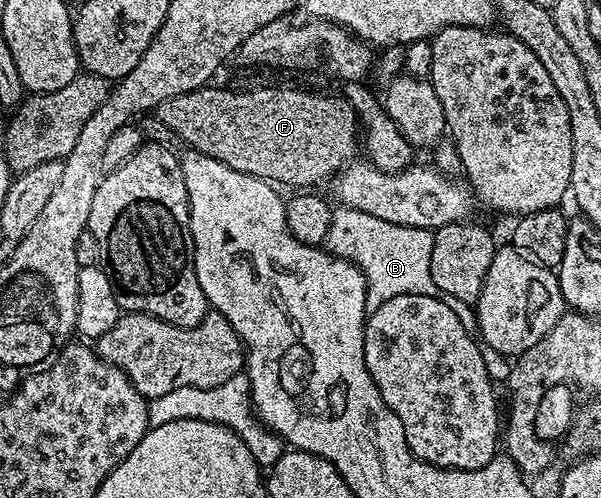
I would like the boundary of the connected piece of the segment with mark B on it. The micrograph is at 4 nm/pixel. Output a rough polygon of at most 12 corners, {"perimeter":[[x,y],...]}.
{"perimeter":[[339,207],[325,244],[356,263],[367,309],[439,295],[434,234]]}

